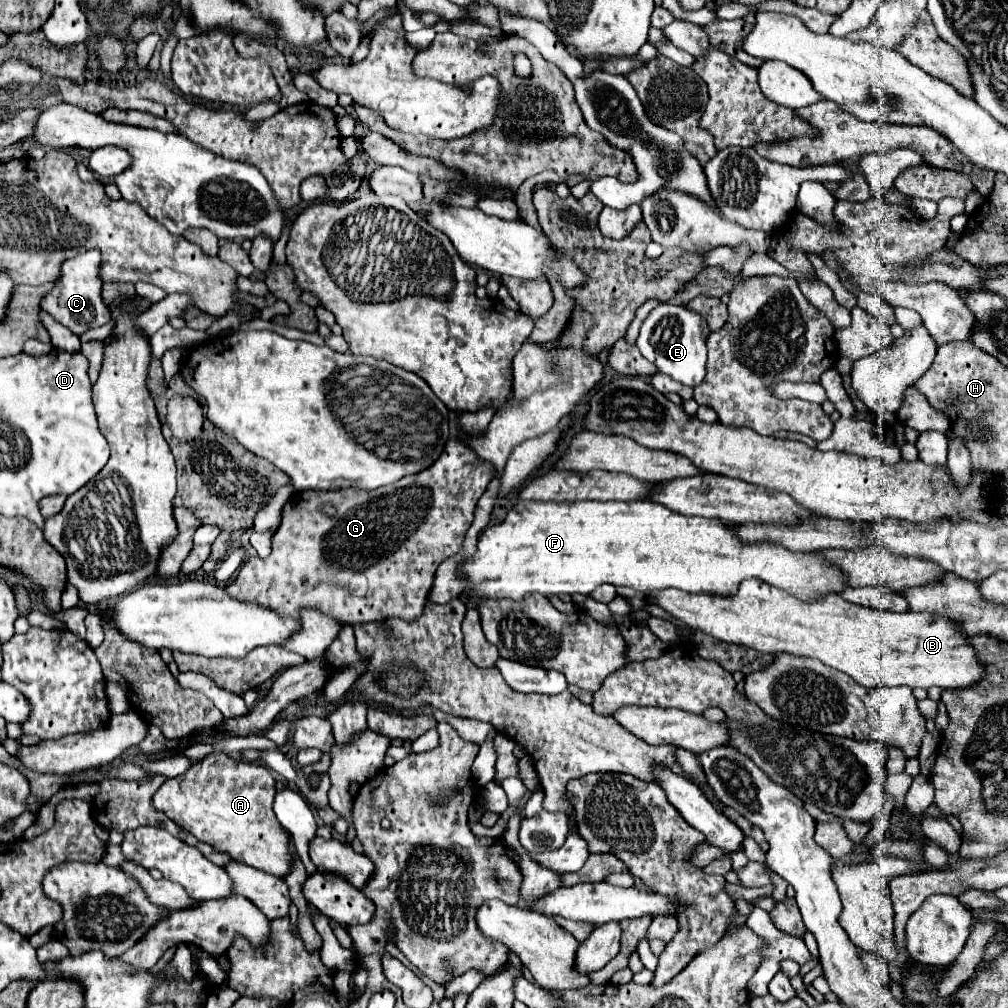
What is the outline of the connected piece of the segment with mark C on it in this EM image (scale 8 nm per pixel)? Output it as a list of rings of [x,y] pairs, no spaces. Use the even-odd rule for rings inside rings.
[[[86,251],[70,261],[64,261],[62,277],[56,281],[56,287],[48,293],[48,297],[42,299],[42,309],[72,333],[82,335],[88,329],[102,327],[110,321],[110,311],[100,297],[100,289],[102,279],[98,277],[98,251]]]

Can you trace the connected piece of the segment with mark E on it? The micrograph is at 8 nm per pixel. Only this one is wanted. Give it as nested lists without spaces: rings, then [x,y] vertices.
[[[658,305],[650,311],[644,319],[636,345],[640,347],[642,355],[650,359],[662,373],[674,377],[682,385],[696,387],[706,377],[706,337],[710,329],[706,321],[686,309],[684,305]]]

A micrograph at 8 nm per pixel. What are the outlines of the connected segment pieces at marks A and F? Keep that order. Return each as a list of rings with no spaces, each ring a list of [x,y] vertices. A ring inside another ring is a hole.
[[[212,753],[206,755],[204,759],[196,761],[186,775],[166,779],[160,789],[152,797],[152,805],[166,813],[178,827],[184,831],[192,833],[196,839],[212,845],[214,849],[228,853],[232,859],[246,863],[254,869],[266,871],[270,875],[286,877],[288,867],[290,867],[290,851],[288,851],[288,835],[278,823],[274,811],[272,811],[272,801],[274,801],[276,789],[274,789],[274,777],[268,767],[258,765],[258,763],[244,763],[228,757],[226,753]]]
[[[638,499],[638,501],[578,501],[578,503],[570,503],[570,505],[568,503],[556,503],[556,501],[518,501],[518,505],[514,505],[508,511],[506,521],[502,521],[498,525],[490,525],[478,535],[478,545],[476,545],[474,557],[468,557],[468,559],[464,559],[458,565],[458,581],[464,585],[464,593],[462,595],[468,601],[474,601],[476,605],[482,603],[482,601],[488,601],[488,599],[500,601],[500,599],[506,599],[506,597],[512,597],[514,601],[524,601],[524,597],[532,595],[532,593],[540,593],[544,597],[550,597],[550,595],[590,595],[602,583],[628,585],[628,587],[634,587],[636,591],[642,591],[642,593],[650,593],[654,589],[676,587],[676,589],[682,589],[682,591],[688,591],[688,593],[732,595],[732,593],[736,593],[740,581],[748,579],[748,577],[758,577],[758,579],[762,579],[762,581],[766,581],[766,583],[770,583],[774,587],[792,591],[792,593],[796,593],[798,599],[804,599],[804,601],[806,599],[814,599],[818,595],[826,595],[826,593],[840,593],[842,587],[846,587],[844,579],[842,579],[842,573],[834,565],[826,563],[820,555],[814,555],[814,553],[790,553],[788,549],[776,547],[772,543],[746,545],[746,543],[740,543],[732,535],[732,531],[728,529],[728,525],[724,521],[704,519],[704,517],[686,517],[686,515],[674,513],[668,507],[662,507],[660,503],[654,503],[650,499]]]

